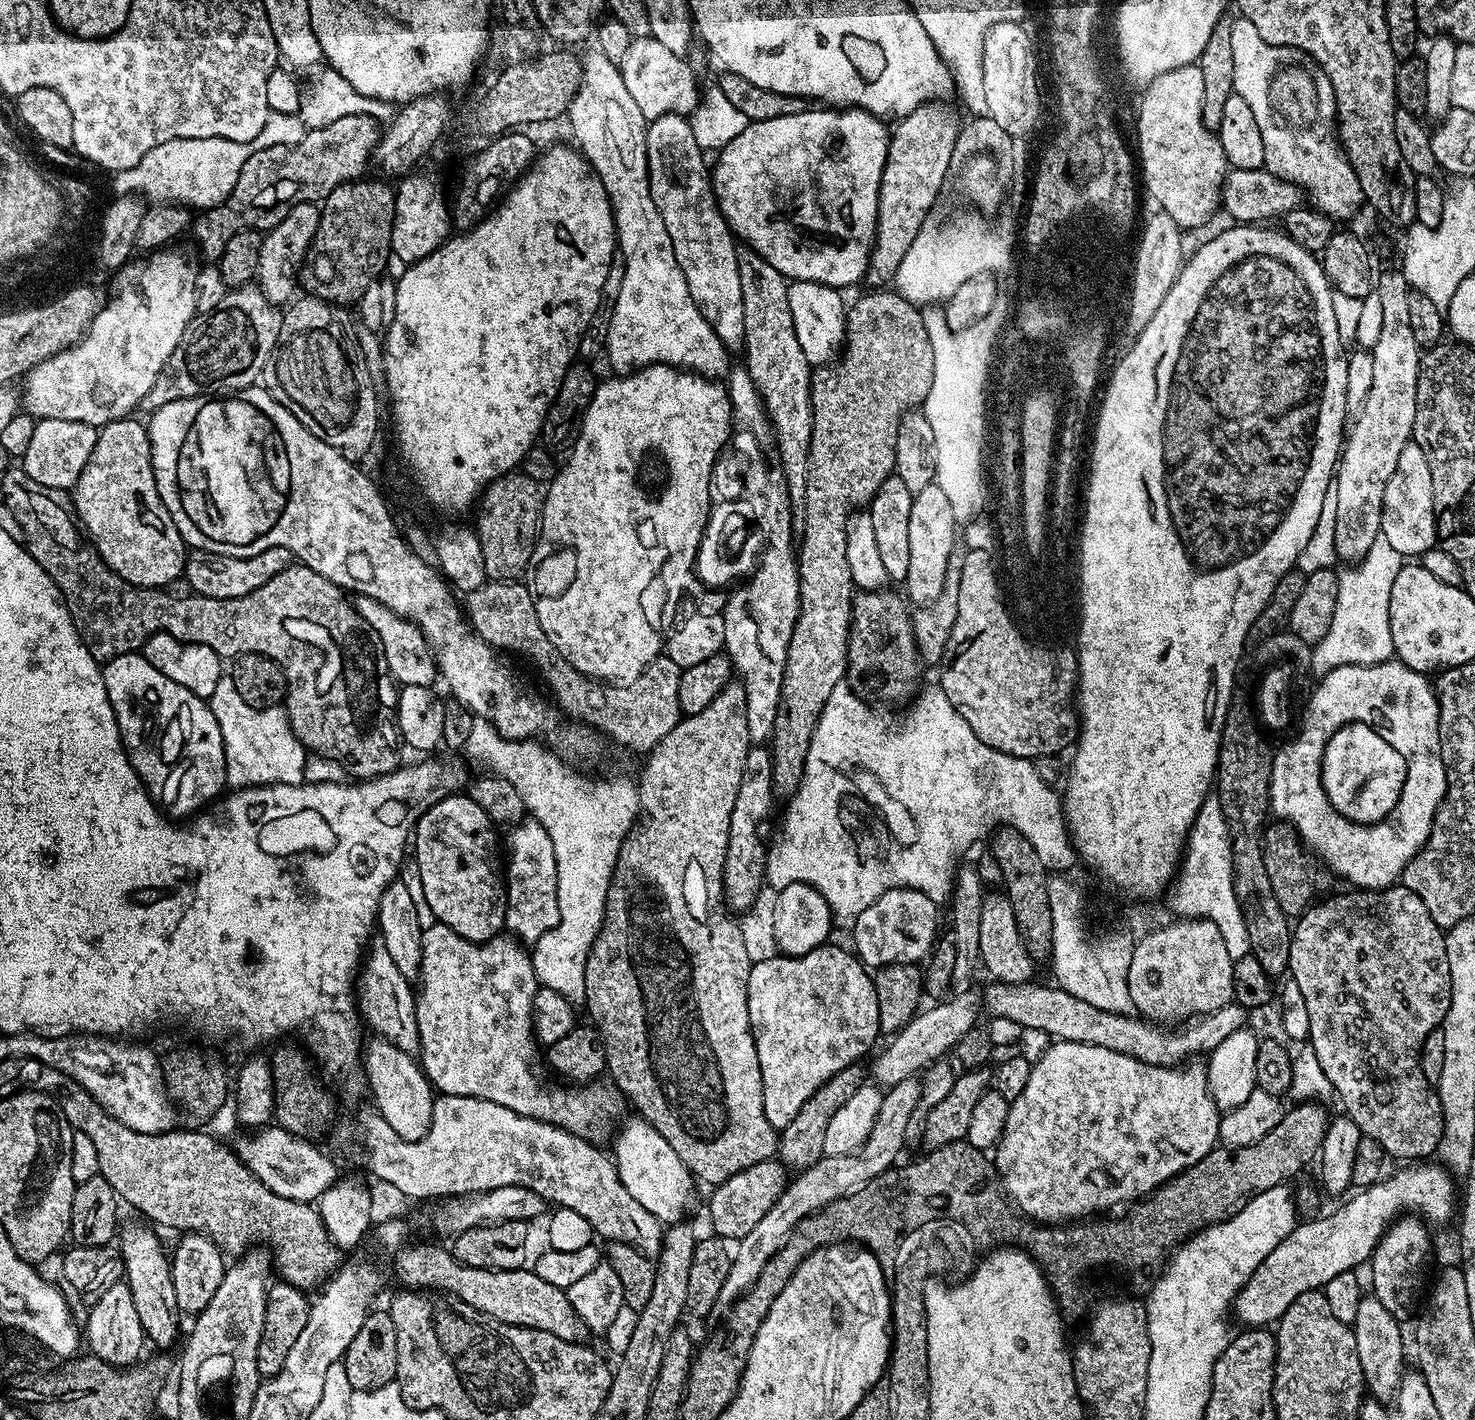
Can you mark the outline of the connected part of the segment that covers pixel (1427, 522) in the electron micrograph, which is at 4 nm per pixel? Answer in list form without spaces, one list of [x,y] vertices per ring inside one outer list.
[[[1414,442],[1408,443],[1402,454],[1398,454],[1398,466],[1394,466],[1390,482],[1386,482],[1380,535],[1386,538],[1386,542],[1390,542],[1390,546],[1394,546],[1394,550],[1398,550],[1402,558],[1420,558],[1426,550],[1437,547],[1434,486],[1430,478],[1430,466],[1426,462],[1426,454],[1422,454],[1422,446]]]

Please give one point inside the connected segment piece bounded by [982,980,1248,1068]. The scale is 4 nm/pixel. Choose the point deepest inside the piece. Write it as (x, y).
(1055, 1011)

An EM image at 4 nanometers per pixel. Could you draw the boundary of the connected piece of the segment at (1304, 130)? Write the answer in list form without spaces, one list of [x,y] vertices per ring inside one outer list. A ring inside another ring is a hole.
[[[1243,18],[1233,19],[1230,43],[1234,53],[1233,93],[1246,98],[1250,110],[1254,110],[1254,122],[1258,122],[1258,134],[1262,134],[1264,167],[1270,174],[1288,180],[1302,189],[1311,207],[1325,212],[1333,221],[1340,222],[1352,216],[1365,203],[1364,191],[1358,182],[1358,174],[1344,154],[1338,139],[1336,95],[1330,78],[1312,57],[1297,48],[1274,46],[1258,34],[1254,22]]]

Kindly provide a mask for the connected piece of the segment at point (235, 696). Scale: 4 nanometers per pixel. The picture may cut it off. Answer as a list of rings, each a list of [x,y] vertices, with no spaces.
[[[221,675],[210,701],[214,718],[222,730],[226,780],[236,788],[270,784],[302,784],[306,749],[294,734],[292,720],[283,707],[255,708],[238,694],[231,675]]]

